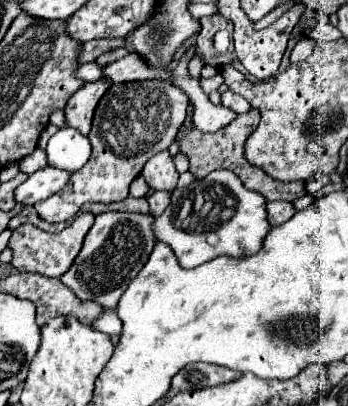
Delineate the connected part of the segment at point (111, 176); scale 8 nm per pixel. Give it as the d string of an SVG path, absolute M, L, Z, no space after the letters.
M140 80L110 86L96 106L92 130L88 134L92 144L90 160L70 176L68 184L60 192L34 206L38 216L46 222L66 222L76 216L86 202L110 204L124 200L128 196L130 182L142 172L146 160L162 150L168 150L174 142L178 128L186 120L188 104L188 96L180 88L162 80Z

